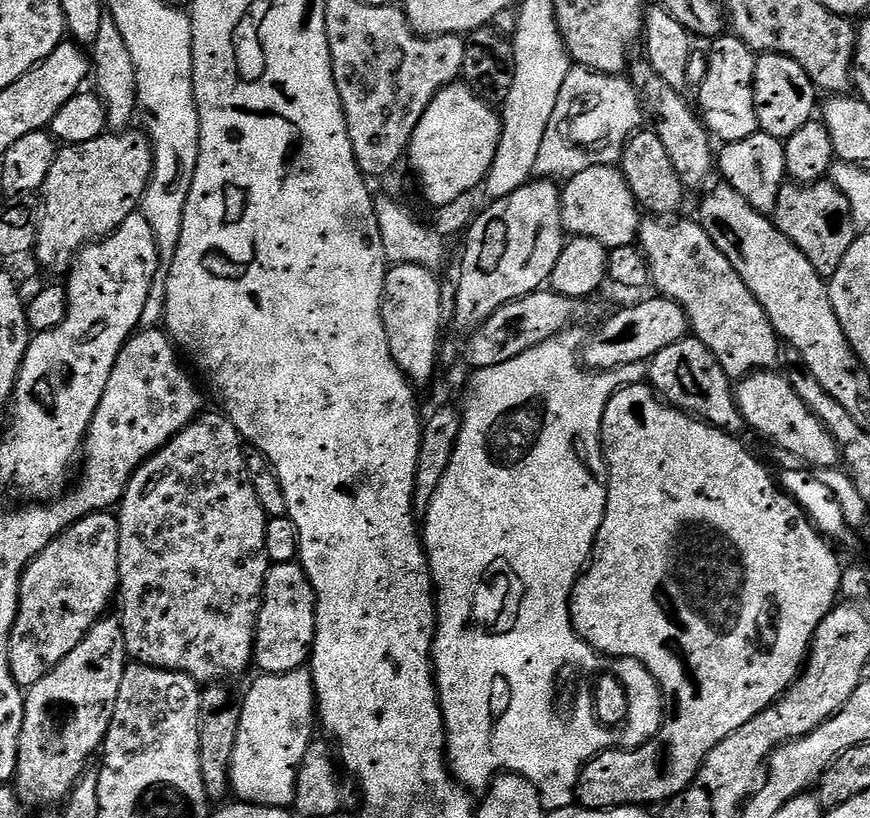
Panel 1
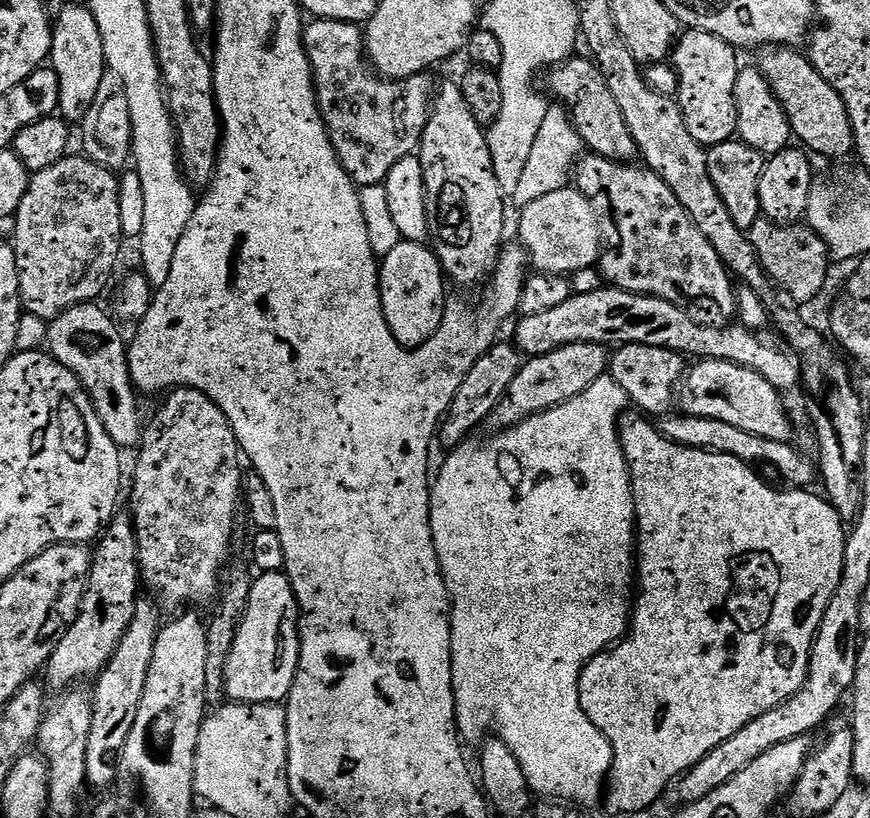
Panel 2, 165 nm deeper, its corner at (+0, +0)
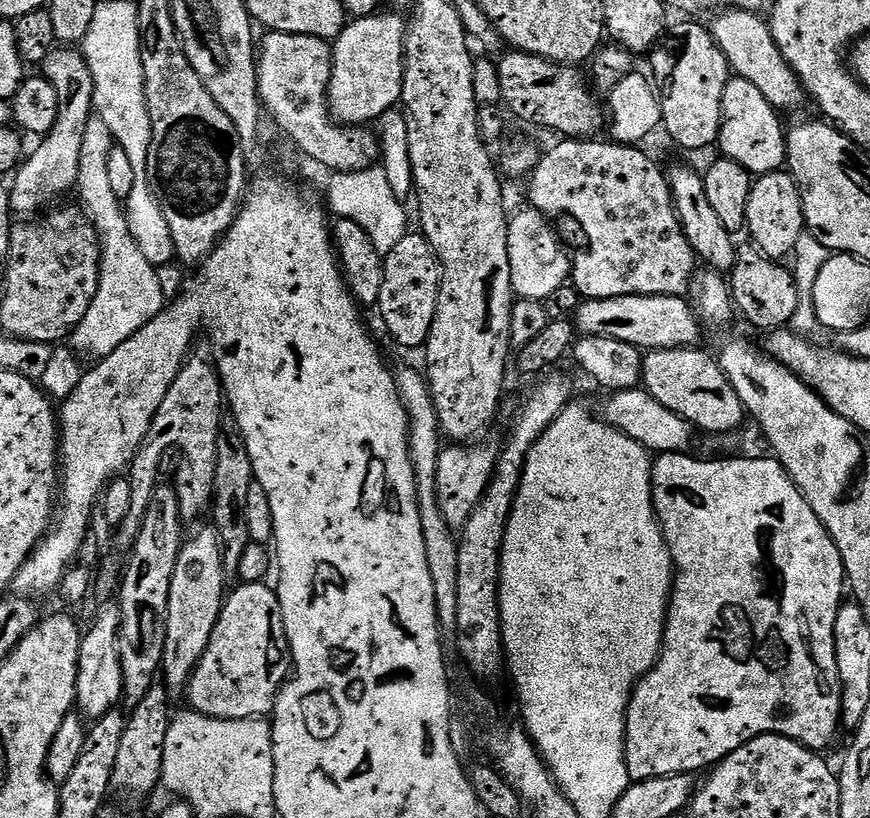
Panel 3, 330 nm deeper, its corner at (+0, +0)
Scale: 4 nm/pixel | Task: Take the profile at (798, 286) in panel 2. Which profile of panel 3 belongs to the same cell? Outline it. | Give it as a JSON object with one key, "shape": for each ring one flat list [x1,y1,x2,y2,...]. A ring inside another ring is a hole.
{"shape":[[751,242,741,243,736,250,736,264,730,273,730,291,735,311,740,312,756,328,763,330,775,330,791,325,794,314,798,310,798,302,801,300,800,291,796,285,796,277,791,267,783,268,783,263,769,258]]}

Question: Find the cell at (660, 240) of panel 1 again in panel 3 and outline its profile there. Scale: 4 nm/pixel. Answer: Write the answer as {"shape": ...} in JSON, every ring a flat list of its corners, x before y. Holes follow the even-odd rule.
{"shape":[[564,138,559,142,561,144,554,145,549,152,547,149,541,155,538,166,530,173,530,179,527,184,529,183,528,196,532,199,531,207,535,211,543,212,551,217,555,227,562,233,567,247,572,251,570,256,572,261,570,284,576,288,576,291,584,300,605,300,606,298,618,298,619,296,684,296,687,293,687,288,689,291,690,281,697,275,698,267,696,268,696,264,698,265,698,257,690,246,690,242,680,225,665,169,663,167,660,169,643,152,642,149,644,148,640,146,615,142,603,144,600,138]]}

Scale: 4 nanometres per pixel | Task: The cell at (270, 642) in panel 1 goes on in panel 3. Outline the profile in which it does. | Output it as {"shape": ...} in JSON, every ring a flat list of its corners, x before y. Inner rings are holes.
{"shape":[[237,583,236,589,227,593,220,611,218,622,210,634,206,654,198,662,188,680,187,707,211,719,254,719,264,718,276,706,276,697,290,676,290,653,288,635,282,618,280,599,276,597,275,587,263,584]]}

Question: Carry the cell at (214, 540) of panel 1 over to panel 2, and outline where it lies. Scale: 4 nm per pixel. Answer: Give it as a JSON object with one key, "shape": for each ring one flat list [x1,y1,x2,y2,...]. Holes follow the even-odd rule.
{"shape":[[177,388,175,390,169,391,167,395,163,397,164,405,160,408,160,413,157,414,156,417,153,418,152,421,147,421,146,427,144,428,144,439,140,442,140,447,138,449,138,455,140,457,136,460,136,469,133,472,130,472,130,480,132,476,132,508,130,507,130,515,133,522,133,528,136,531,137,536,137,562,139,564,139,579,142,581,143,587,146,589,148,587,147,595,151,597,153,601,161,609,166,610,166,608,180,608,183,609,185,606,200,606,196,604,208,604,211,605,213,601,217,599,217,592,220,586,220,575,224,570,226,564,229,563,230,557,233,555,232,552,232,535,236,532,236,511,241,511,242,508,242,467,240,468,240,460,242,464,242,453,240,450,240,444,236,440,236,435,234,434,234,430,230,426,230,422,226,418,226,414,222,414,222,410,217,406,214,402,210,402,210,398,206,398,206,394,204,392,199,392,198,390,194,390,193,388]]}

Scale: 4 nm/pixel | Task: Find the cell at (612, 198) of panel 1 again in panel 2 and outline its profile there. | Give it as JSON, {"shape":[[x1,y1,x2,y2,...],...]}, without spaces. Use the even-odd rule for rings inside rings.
{"shape":[[567,186,530,202,520,215,520,237,531,267,536,272,549,272,555,276,568,276,578,270,593,267,599,261,600,220,596,217,597,205,583,196,580,189]]}

